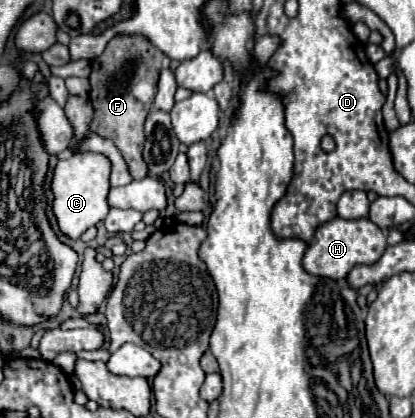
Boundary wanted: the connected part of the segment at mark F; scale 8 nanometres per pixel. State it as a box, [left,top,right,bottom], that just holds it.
[91,36,163,180]

